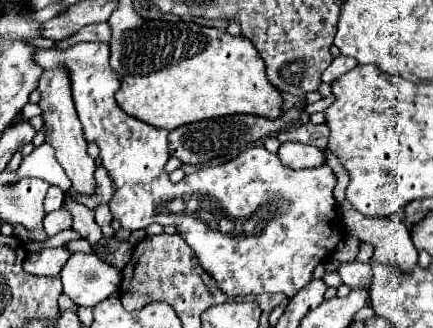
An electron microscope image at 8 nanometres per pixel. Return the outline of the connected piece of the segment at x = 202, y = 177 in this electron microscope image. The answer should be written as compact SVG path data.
M90 41L76 43L68 49L38 49L34 61L42 69L64 67L68 71L68 79L72 83L72 99L84 127L84 137L86 141L94 141L100 147L102 165L108 169L108 175L116 187L116 193L108 203L112 219L128 231L146 229L150 223L174 225L196 253L200 265L230 297L260 293L284 293L294 297L304 285L312 281L312 271L316 265L326 255L330 255L338 241L344 237L344 227L340 219L336 219L336 201L332 197L332 189L336 185L336 175L332 175L332 169L322 165L294 171L284 167L278 155L268 153L264 147L250 147L224 165L199 169L180 183L172 183L164 169L166 161L170 159L168 131L138 121L116 105L114 93L120 89L120 81L108 65L108 55L110 49L106 43Z

